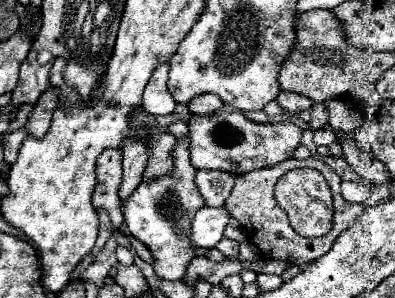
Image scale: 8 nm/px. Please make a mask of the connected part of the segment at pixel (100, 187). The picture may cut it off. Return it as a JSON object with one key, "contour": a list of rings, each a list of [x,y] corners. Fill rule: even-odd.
{"contour":[[[104,150],[98,158],[98,184],[94,190],[96,210],[106,210],[114,222],[114,230],[120,230],[124,216],[120,212],[118,188],[122,182],[122,154],[120,150]]]}

